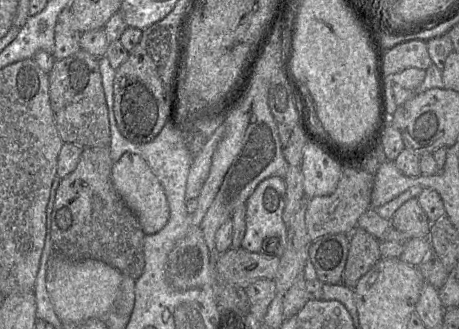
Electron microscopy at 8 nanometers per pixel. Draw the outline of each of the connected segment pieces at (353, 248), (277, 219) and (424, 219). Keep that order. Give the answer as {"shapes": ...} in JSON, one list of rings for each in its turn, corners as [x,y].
{"shapes":[[[[356,228],[349,237],[349,251],[342,276],[342,283],[354,288],[358,280],[365,275],[381,258],[379,240],[367,231]]],[[[270,176],[261,181],[253,193],[247,199],[245,234],[241,241],[242,249],[250,252],[266,252],[266,249],[274,249],[277,257],[281,257],[287,241],[287,226],[283,220],[285,208],[286,185],[284,178]]],[[[410,198],[394,213],[392,226],[405,234],[407,239],[428,238],[431,222],[421,208],[417,198]]]]}

